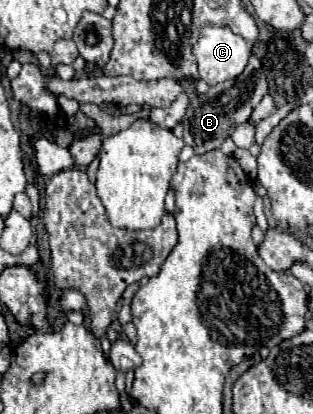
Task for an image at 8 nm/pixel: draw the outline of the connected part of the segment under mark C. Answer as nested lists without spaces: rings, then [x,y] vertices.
[[[207,25],[201,29],[201,35],[193,45],[193,55],[199,65],[199,77],[207,85],[217,85],[243,73],[251,47],[231,29]]]

